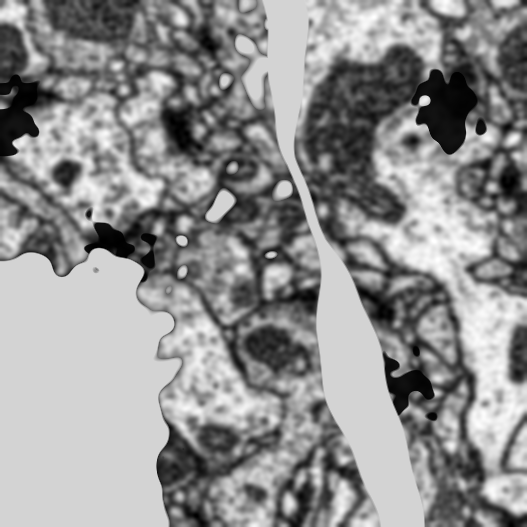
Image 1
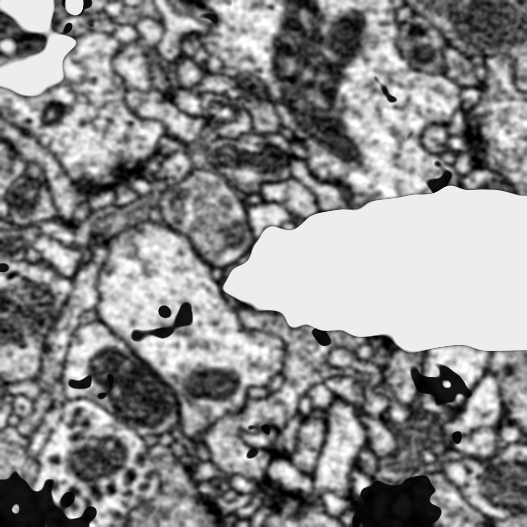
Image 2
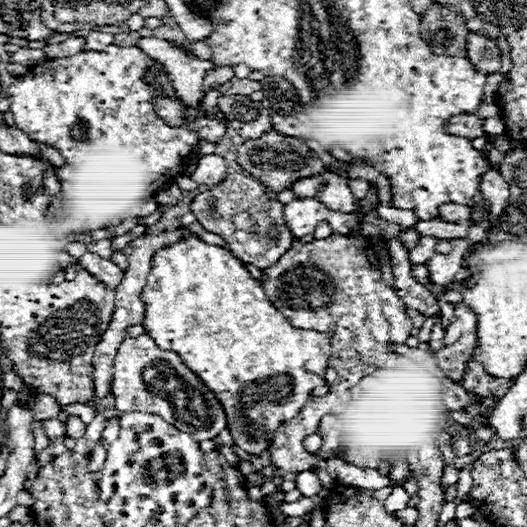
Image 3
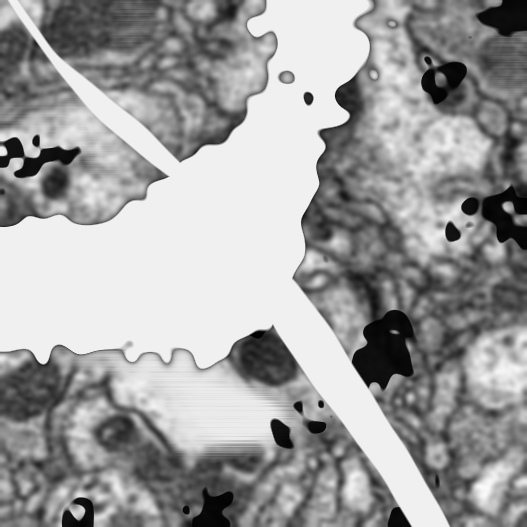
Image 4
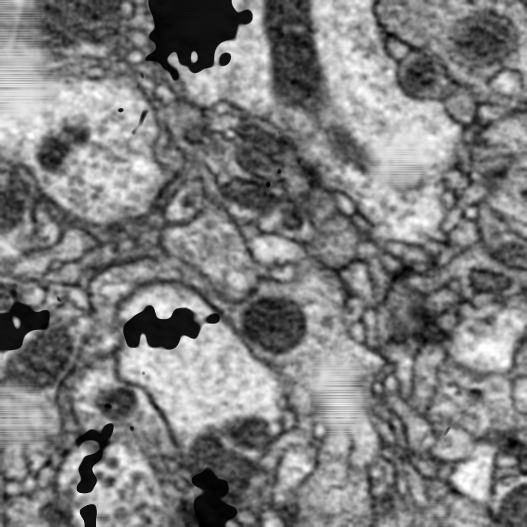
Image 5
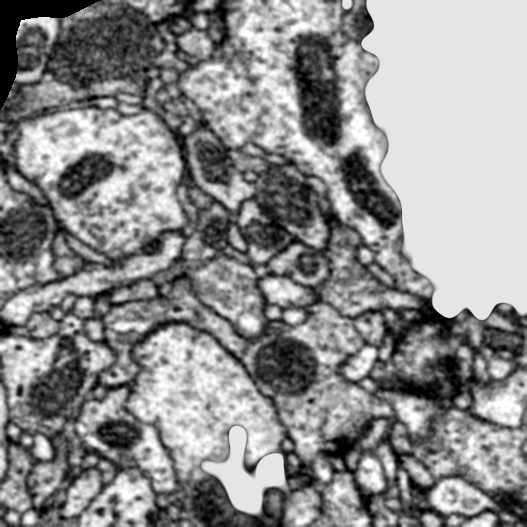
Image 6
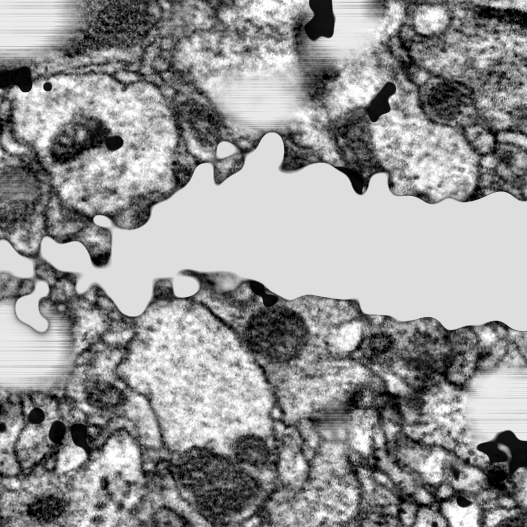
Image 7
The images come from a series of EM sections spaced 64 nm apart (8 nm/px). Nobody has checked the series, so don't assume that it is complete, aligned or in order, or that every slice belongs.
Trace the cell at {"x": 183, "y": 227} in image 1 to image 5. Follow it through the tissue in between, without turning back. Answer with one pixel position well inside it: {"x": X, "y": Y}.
{"x": 190, "y": 200}

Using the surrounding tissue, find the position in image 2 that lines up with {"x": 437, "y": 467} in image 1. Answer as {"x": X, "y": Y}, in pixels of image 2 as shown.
{"x": 395, "y": 420}

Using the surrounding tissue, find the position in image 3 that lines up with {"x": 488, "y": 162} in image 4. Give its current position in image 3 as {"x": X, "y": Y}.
{"x": 479, "y": 103}

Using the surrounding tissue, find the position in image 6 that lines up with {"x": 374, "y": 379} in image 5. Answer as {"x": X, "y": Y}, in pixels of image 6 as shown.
{"x": 382, "y": 430}

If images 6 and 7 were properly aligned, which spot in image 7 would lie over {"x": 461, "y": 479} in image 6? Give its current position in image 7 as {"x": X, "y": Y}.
{"x": 450, "y": 452}

